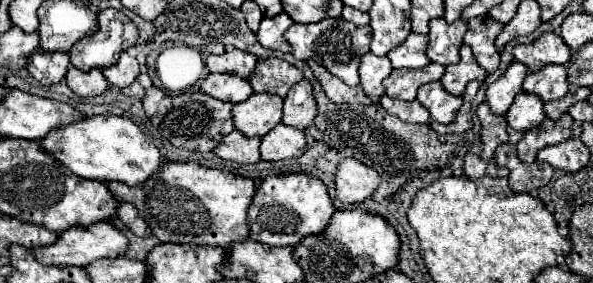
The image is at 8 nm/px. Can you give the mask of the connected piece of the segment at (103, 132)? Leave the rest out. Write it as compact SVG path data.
M95 115L51 129L41 143L43 151L53 155L65 167L69 167L77 177L97 179L97 181L123 181L127 185L137 185L149 179L161 165L161 155L149 137L127 117L117 115Z

